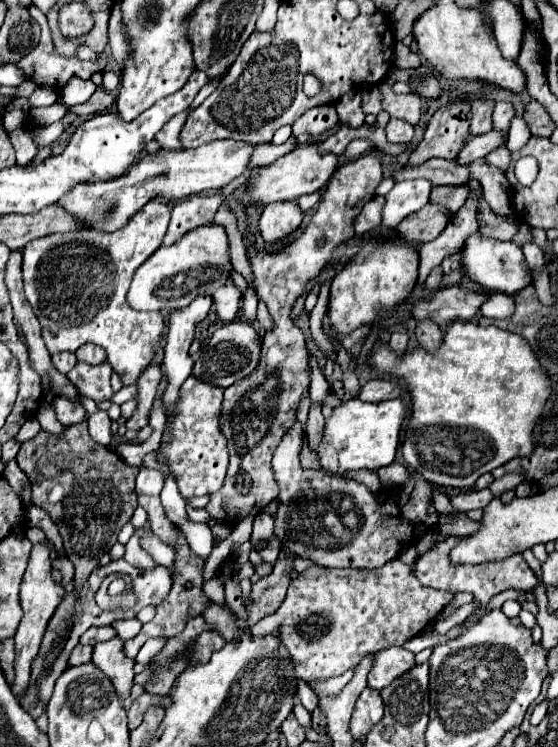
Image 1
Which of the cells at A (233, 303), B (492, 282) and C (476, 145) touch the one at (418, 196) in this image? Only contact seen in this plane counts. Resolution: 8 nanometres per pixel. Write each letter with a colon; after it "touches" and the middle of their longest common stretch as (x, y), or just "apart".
A: apart
B: apart
C: apart

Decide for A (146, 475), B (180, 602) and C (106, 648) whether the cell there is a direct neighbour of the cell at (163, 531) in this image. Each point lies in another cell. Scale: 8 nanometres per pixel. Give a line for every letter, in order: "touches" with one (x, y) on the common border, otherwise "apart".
A: touches (148, 495)
B: touches (177, 536)
C: apart

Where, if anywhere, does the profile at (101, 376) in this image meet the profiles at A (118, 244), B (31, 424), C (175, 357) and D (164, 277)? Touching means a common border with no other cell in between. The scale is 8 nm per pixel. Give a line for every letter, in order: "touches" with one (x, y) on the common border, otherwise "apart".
A: touches (110, 364)
B: apart
C: apart
D: apart

